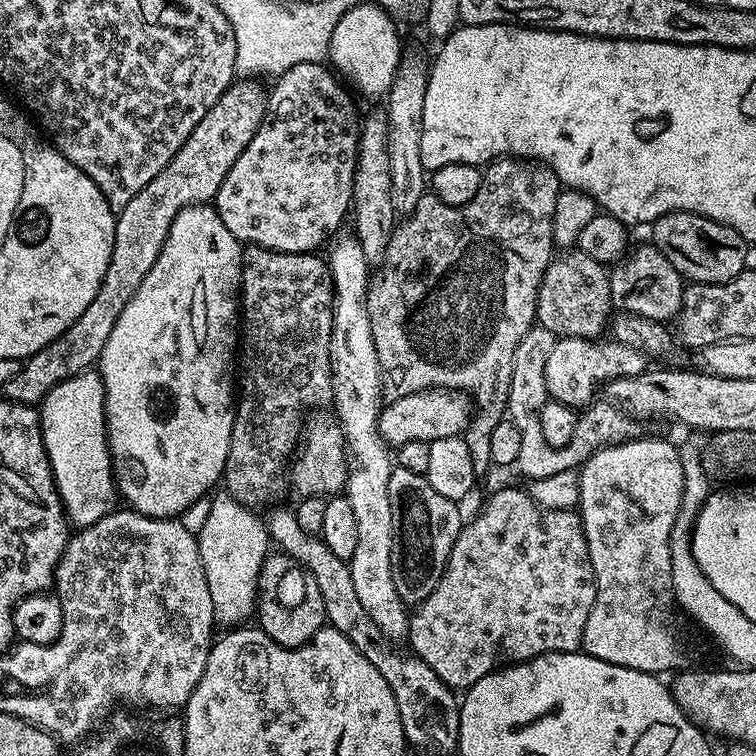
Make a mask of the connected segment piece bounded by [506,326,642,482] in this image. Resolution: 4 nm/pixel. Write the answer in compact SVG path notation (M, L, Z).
M534 326L518 344L514 354L514 374L510 374L510 394L508 395L507 419L518 426L522 434L522 447L514 468L525 476L528 482L550 478L554 474L562 474L562 470L576 470L585 464L595 452L608 448L612 444L624 444L628 440L637 439L641 435L641 421L631 417L611 402L593 403L587 410L576 417L574 438L566 442L566 446L550 446L542 435L542 406L549 400L546 390L546 361L550 358L550 350L554 350L558 337L546 327Z

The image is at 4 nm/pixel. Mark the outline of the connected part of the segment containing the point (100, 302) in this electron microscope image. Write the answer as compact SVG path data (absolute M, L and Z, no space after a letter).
M240 78L229 84L206 118L194 126L190 138L186 138L178 154L174 154L168 165L153 180L146 182L146 186L142 186L142 190L138 190L124 208L119 209L110 266L106 266L106 274L102 278L102 286L98 286L98 294L94 294L94 302L90 302L90 306L74 318L68 329L50 342L50 346L38 350L38 354L21 363L18 374L2 385L3 399L12 400L15 404L39 405L46 394L54 390L54 386L89 371L99 361L102 346L106 346L106 338L110 338L110 330L114 330L114 322L118 322L122 310L126 310L126 302L130 302L138 286L142 286L142 278L150 274L150 266L154 266L170 234L174 218L192 204L215 201L222 178L230 174L230 166L238 162L238 154L250 146L250 138L254 138L268 109L266 88L260 84L263 83L252 78Z

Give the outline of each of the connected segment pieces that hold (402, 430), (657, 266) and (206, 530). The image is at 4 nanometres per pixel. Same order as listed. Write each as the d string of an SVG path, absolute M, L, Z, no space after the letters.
M433 390L406 394L389 399L381 407L378 420L378 430L382 434L385 444L399 446L406 442L429 442L438 438L460 436L467 429L472 420L474 405L463 392L449 392L447 390Z
M645 242L631 249L610 272L612 302L617 309L642 318L672 322L684 307L686 281L670 261L657 250L655 244Z
M227 494L211 497L212 505L208 508L208 513L204 516L204 525L198 528L198 539L200 541L200 557L202 566L206 570L206 586L210 586L210 598L214 602L214 614L216 624L228 624L224 626L240 626L244 620L256 611L256 587L260 571L264 565L264 560L270 554L270 537L265 521L260 520L253 509L247 508L245 504L240 504L235 498Z

